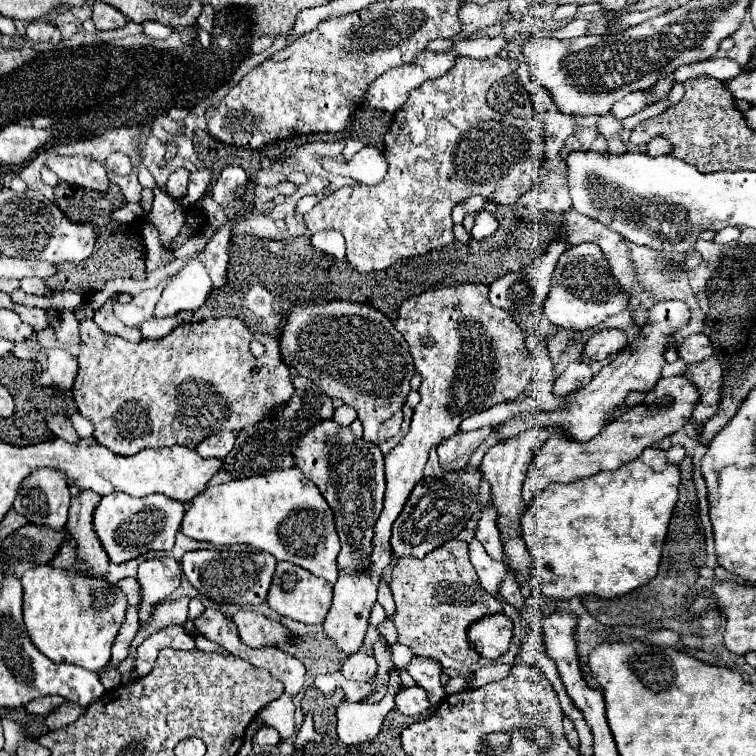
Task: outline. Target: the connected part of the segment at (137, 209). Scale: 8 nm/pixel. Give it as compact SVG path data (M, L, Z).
M126 203L124 207L120 207L120 209L116 209L116 211L112 213L112 219L114 219L114 221L120 221L120 223L132 223L132 221L138 219L142 213L144 213L144 211L142 211L140 203Z

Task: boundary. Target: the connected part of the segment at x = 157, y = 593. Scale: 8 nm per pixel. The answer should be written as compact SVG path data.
M160 557L148 559L138 567L138 583L142 585L142 605L140 605L140 625L152 619L154 605L166 599L180 585L182 571L176 559Z

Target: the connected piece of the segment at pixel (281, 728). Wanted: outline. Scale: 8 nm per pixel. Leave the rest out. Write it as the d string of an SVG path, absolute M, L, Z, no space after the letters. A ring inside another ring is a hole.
M284 693L284 695L280 695L280 699L270 701L258 713L258 717L260 717L260 721L264 725L276 727L280 739L286 741L288 737L294 735L294 703L292 703L292 695Z

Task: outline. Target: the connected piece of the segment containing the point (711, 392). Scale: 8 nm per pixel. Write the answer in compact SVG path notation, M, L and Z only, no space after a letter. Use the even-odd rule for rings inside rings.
M716 356L710 357L708 361L694 363L684 373L694 385L698 385L702 401L696 407L692 421L708 421L716 411L720 403L720 387L722 387L722 369Z

